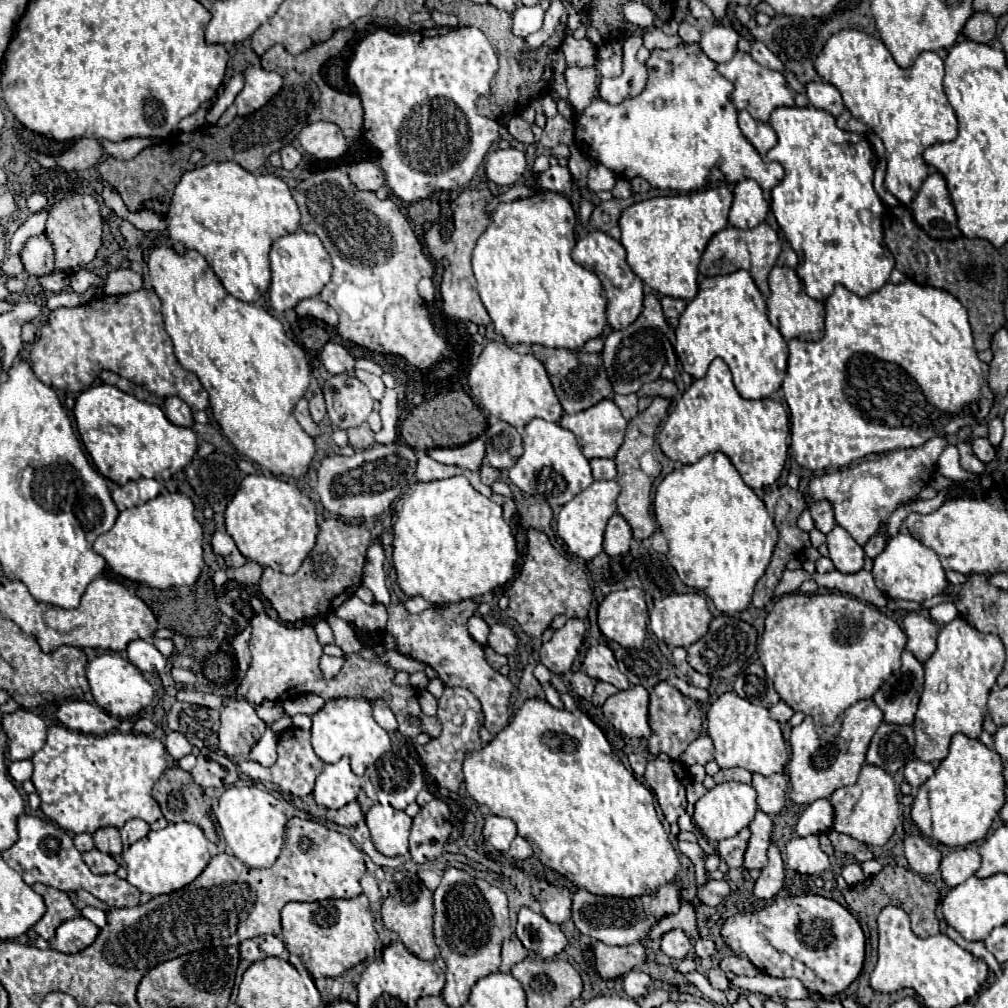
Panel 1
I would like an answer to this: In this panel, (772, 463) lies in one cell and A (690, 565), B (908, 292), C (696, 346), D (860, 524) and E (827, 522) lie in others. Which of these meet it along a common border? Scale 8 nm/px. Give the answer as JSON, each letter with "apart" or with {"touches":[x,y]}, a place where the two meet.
{"A":{"touches":[729,461]},"B":{"touches":[789,430]},"C":{"touches":[732,380]},"D":"apart","E":"apart"}

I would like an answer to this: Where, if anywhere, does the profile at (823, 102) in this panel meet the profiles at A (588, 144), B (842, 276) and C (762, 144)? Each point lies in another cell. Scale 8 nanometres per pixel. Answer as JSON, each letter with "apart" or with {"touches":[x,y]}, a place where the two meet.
{"A":"apart","B":{"touches":[822,110]},"C":"apart"}

